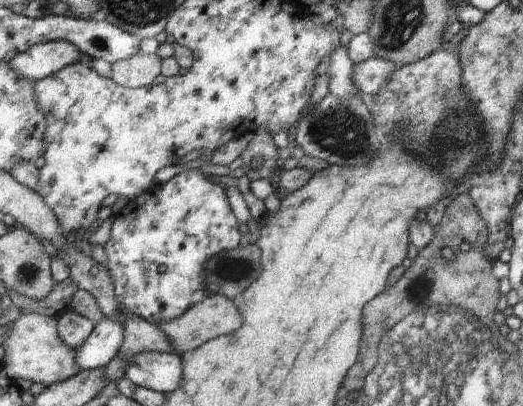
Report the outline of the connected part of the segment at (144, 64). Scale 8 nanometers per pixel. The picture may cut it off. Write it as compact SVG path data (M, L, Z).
M135 54L111 64L111 79L121 87L147 87L161 74L161 58L154 55Z

